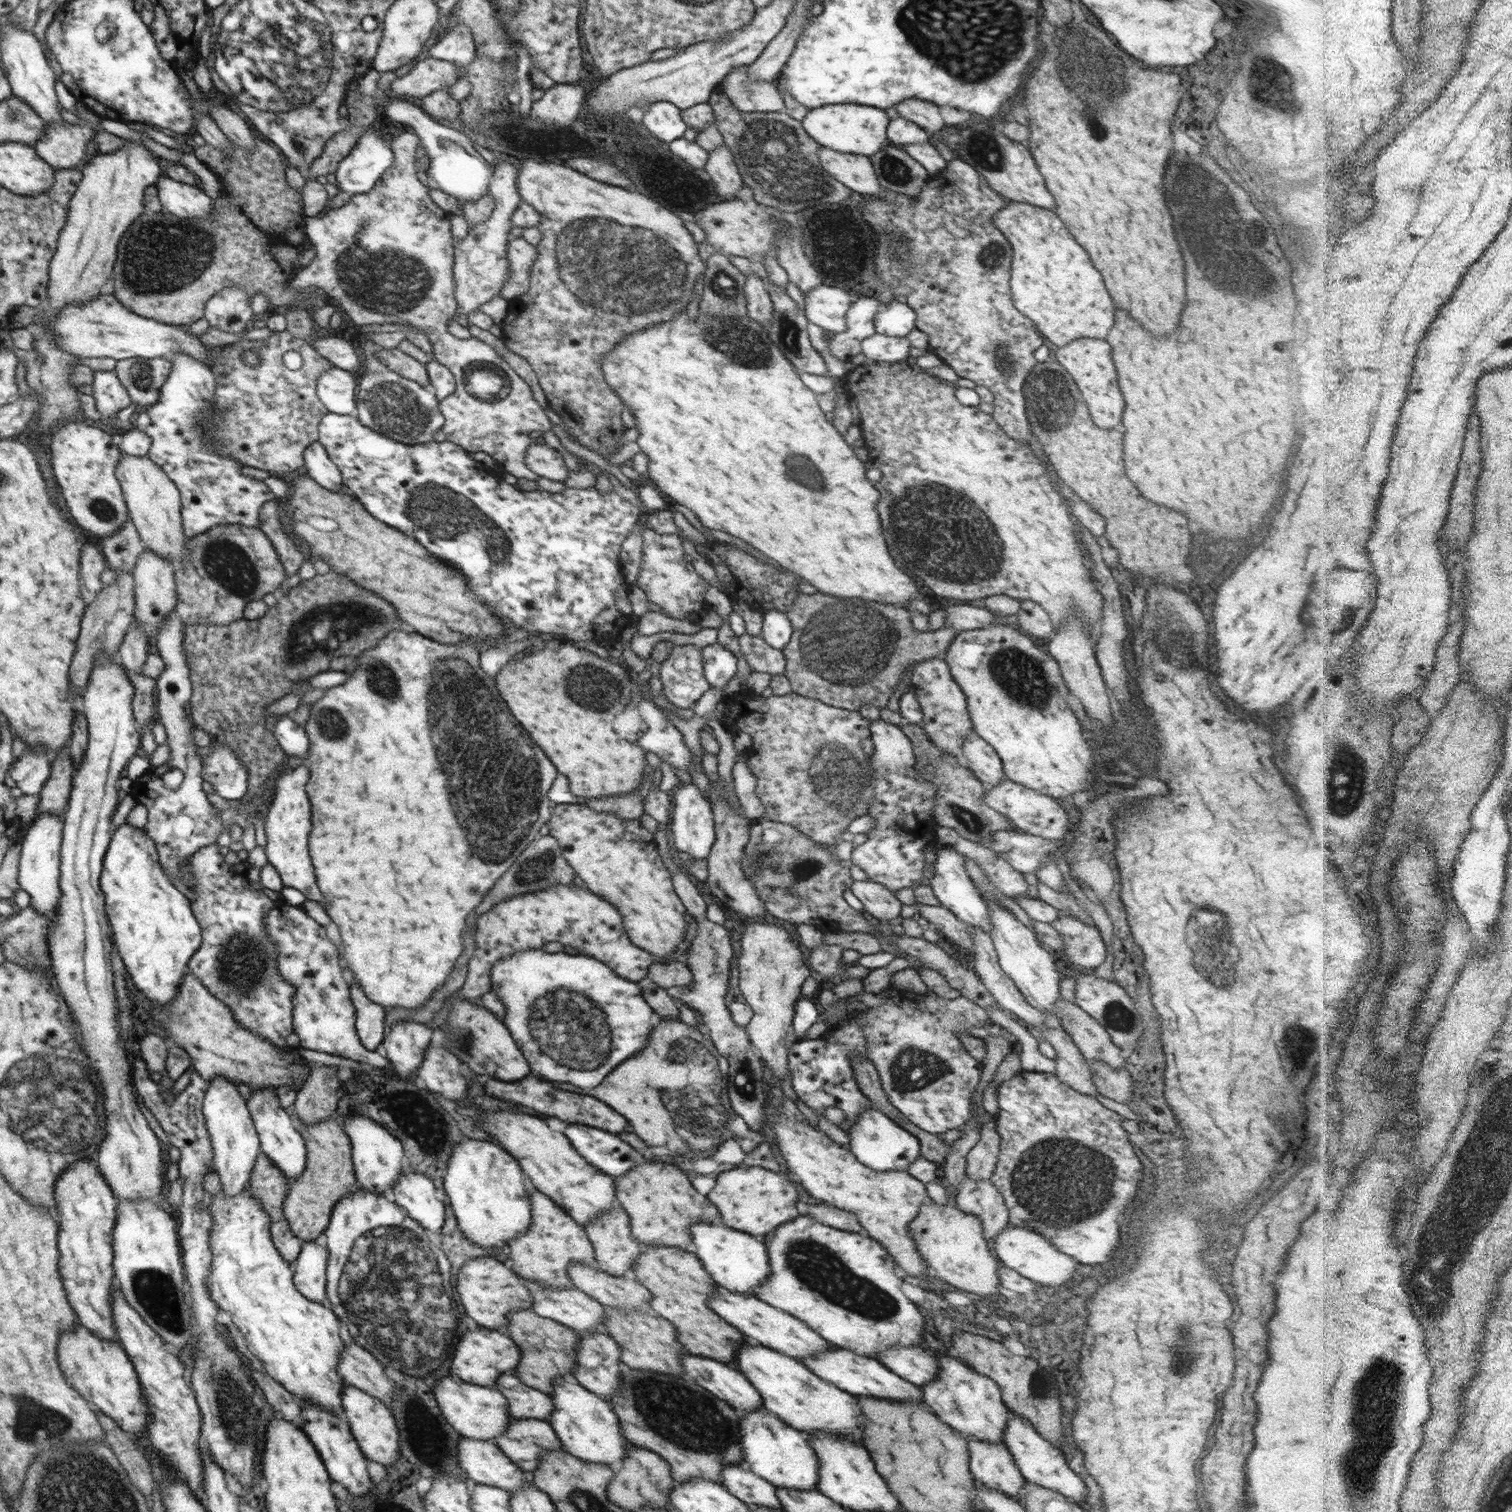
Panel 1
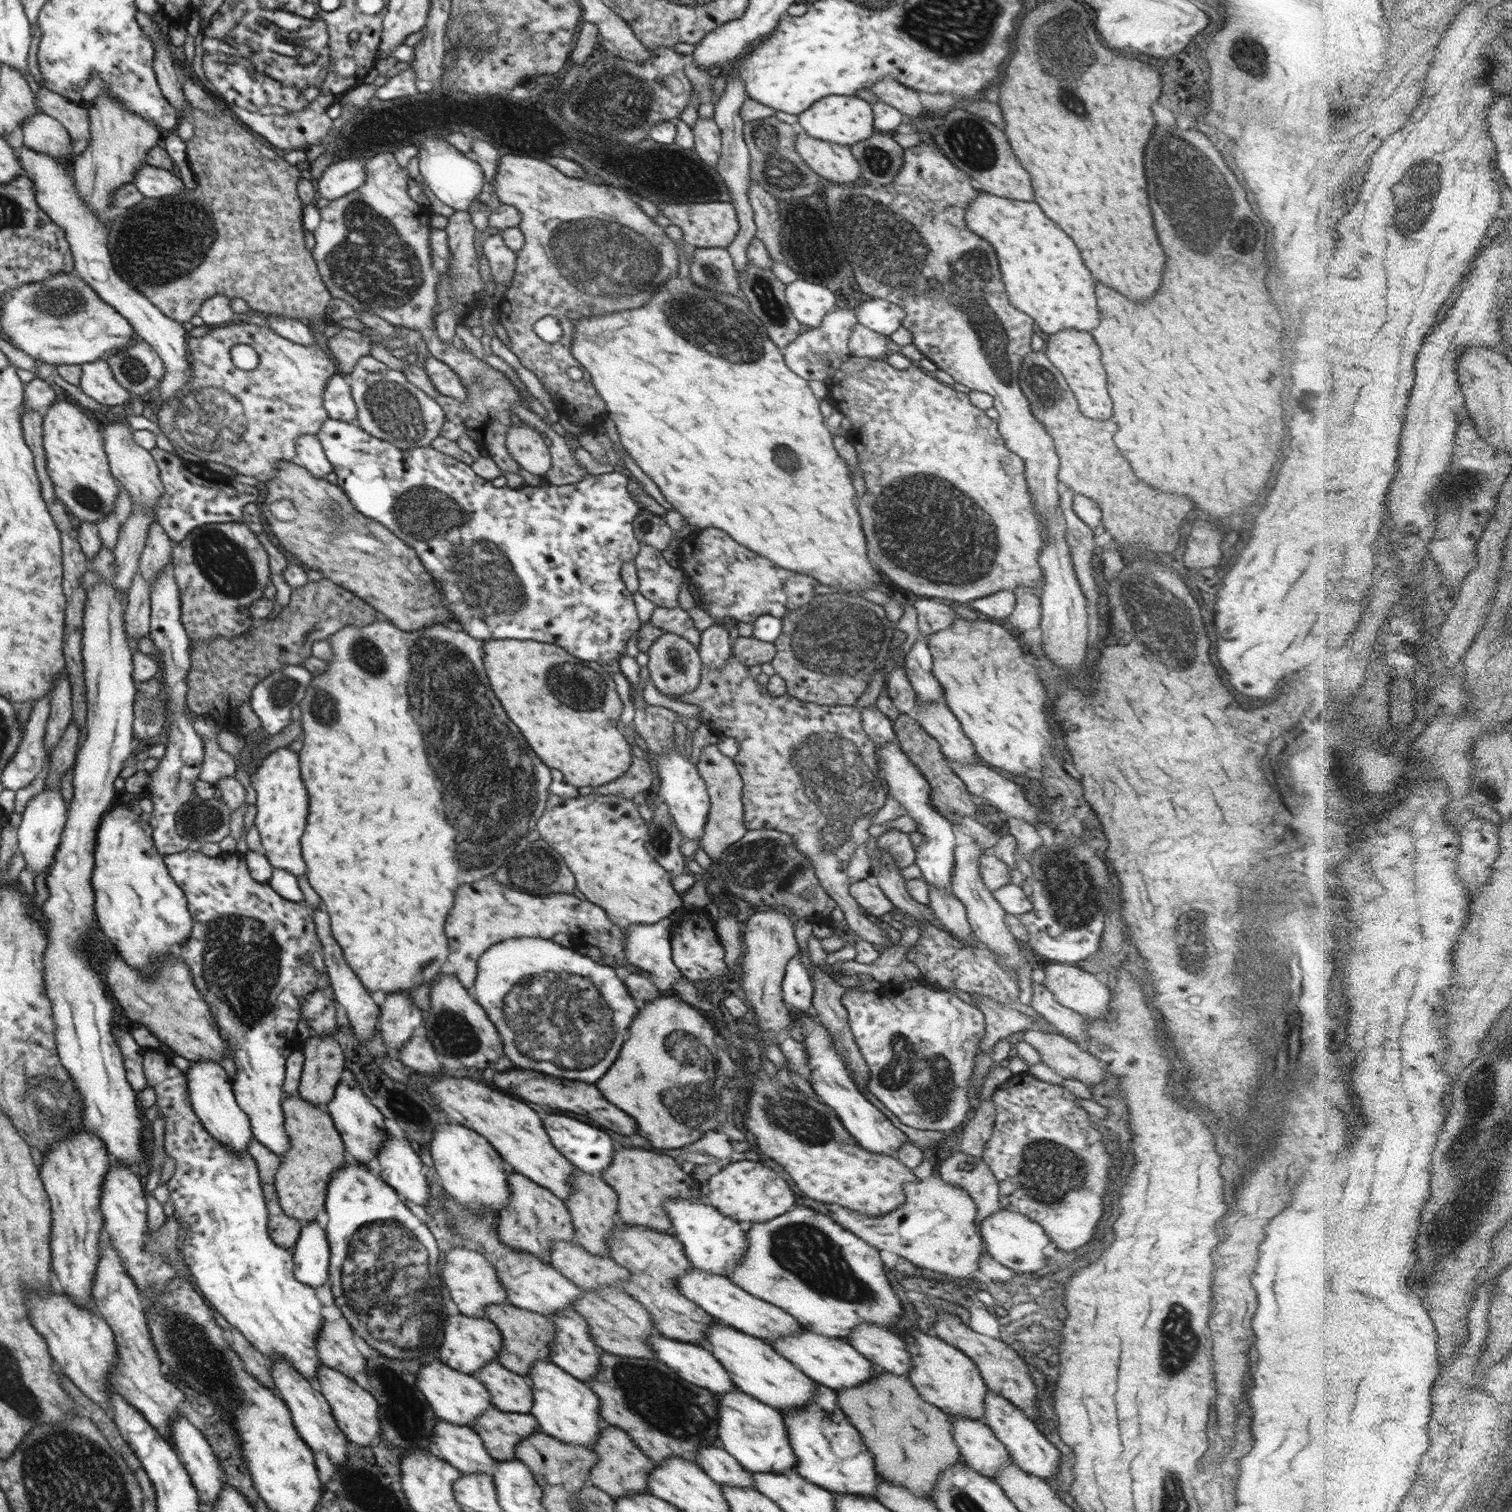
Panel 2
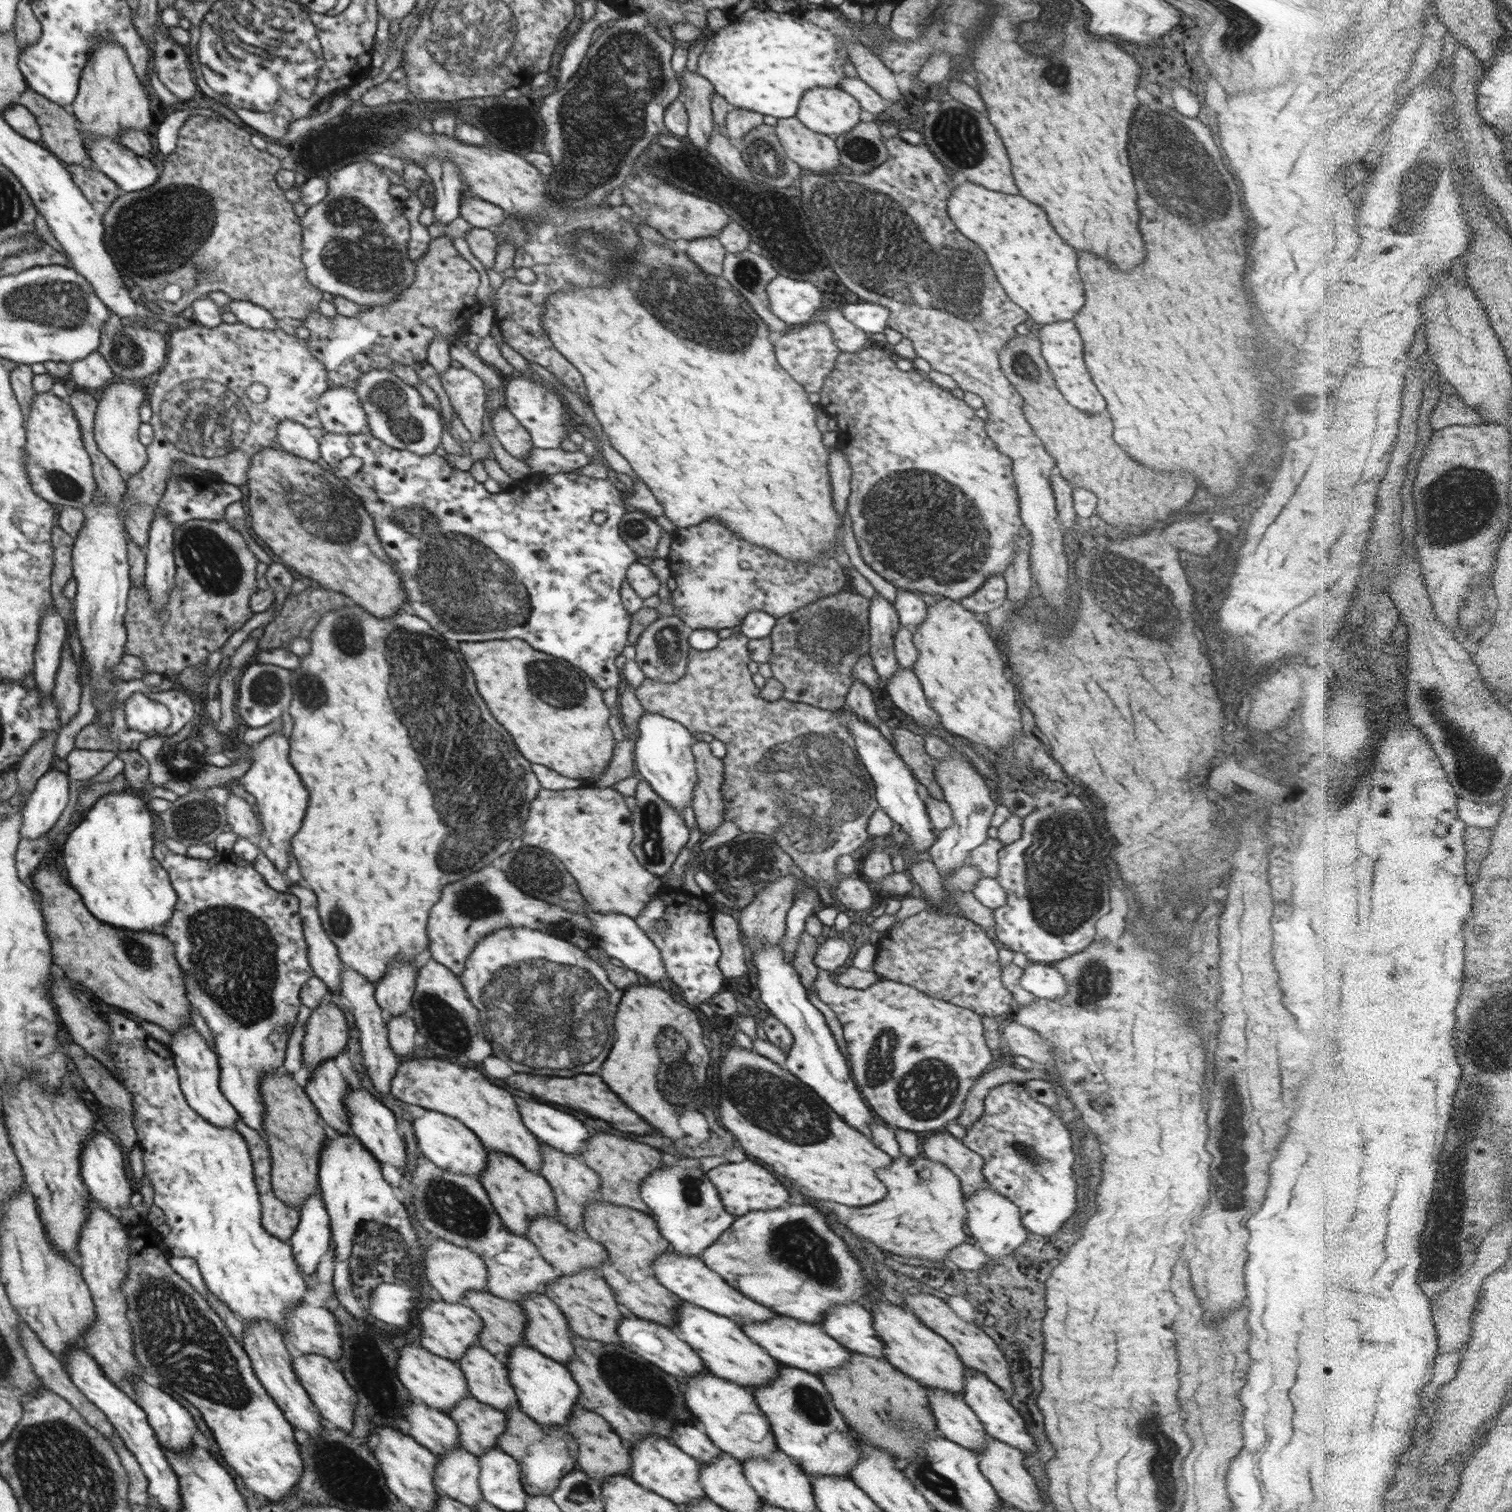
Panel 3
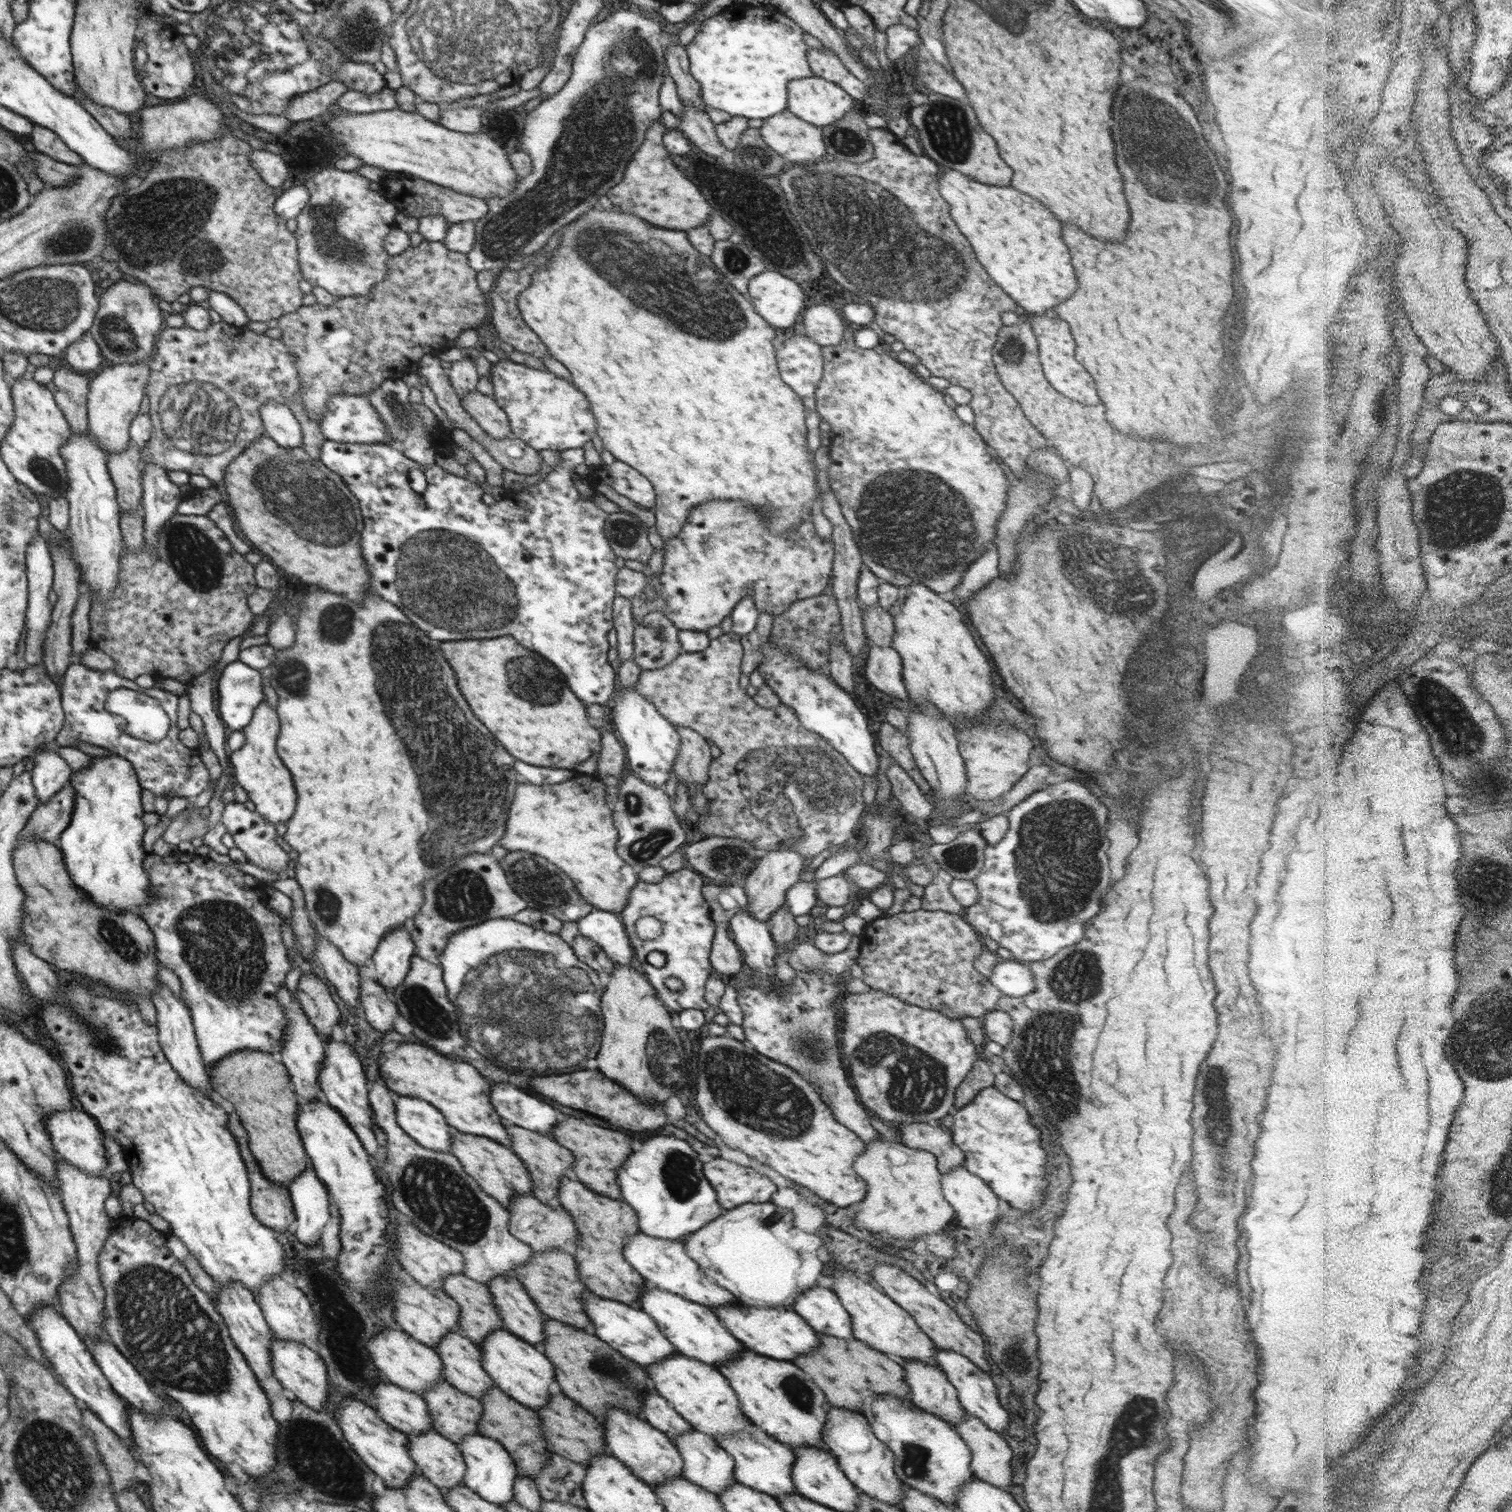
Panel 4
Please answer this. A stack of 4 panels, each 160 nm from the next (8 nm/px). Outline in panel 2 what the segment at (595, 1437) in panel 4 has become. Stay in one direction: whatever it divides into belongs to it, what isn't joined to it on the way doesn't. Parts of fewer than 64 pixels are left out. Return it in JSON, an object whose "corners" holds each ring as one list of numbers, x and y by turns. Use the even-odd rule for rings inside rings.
{"corners":[[602,1425,599,1437,592,1450,597,1455,597,1461,589,1472,589,1484,607,1492,613,1500,621,1496,650,1493,649,1476,655,1463,646,1456,637,1444,621,1428,612,1425]]}

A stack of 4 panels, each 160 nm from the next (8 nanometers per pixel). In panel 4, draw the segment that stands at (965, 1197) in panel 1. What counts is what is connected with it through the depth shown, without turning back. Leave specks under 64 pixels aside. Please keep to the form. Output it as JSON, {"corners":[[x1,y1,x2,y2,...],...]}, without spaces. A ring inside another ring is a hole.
{"corners":[[925,1122,894,1123,892,1126,898,1132,898,1142,931,1152,937,1158,937,1167,942,1173,963,1166,964,1153,954,1144,951,1134,941,1127]]}

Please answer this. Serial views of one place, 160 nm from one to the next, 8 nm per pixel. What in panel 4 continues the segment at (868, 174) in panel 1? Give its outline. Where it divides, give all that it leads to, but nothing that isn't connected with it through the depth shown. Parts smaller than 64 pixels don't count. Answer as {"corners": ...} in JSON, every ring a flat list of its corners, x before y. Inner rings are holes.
{"corners":[[788,110,763,119,763,124,759,129,764,142,773,148,779,156,783,156,789,164,816,163,824,158,829,158,820,127,807,123]]}

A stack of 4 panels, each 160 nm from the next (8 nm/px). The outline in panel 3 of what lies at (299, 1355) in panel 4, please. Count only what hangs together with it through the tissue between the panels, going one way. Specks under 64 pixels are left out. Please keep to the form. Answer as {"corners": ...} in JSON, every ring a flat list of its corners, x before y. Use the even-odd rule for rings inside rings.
{"corners":[[304,1354,293,1358,293,1369,300,1384,306,1389,314,1406,319,1410,321,1418,343,1431,351,1431,354,1408,356,1408,356,1394,348,1386,346,1378,336,1369,336,1363,319,1354]]}

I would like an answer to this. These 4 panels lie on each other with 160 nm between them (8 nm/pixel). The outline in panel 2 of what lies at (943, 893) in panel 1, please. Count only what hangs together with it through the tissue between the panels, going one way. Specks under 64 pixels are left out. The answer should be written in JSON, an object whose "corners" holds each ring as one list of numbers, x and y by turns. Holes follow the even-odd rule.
{"corners":[[898,743,884,744,877,748,875,754,880,759,880,772,888,783,888,797,898,801,906,815,911,816,917,824,917,831,922,834,920,845,915,847,916,863,922,871,922,878,930,885,936,885,941,889,948,889,951,892,951,878,954,874,954,847,956,839,952,833,953,824,942,816,935,806,930,804,930,785,922,776,922,773,908,760,906,754,901,750]]}

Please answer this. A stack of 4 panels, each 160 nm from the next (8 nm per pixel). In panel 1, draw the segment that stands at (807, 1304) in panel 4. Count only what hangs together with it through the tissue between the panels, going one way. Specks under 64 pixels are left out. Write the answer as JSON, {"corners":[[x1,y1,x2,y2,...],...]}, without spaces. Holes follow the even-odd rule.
{"corners":[[921,1347,888,1348,876,1358,894,1374,921,1387,937,1377,937,1362,933,1353]]}

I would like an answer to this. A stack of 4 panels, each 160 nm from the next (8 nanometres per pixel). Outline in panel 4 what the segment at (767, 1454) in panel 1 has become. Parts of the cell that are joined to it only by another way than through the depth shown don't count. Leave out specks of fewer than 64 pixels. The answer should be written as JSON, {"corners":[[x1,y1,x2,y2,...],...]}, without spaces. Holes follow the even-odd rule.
{"corners":[[676,1354,644,1367,657,1394,665,1398,694,1429,715,1438,716,1435,737,1435,754,1425,741,1411,729,1381,714,1366]]}

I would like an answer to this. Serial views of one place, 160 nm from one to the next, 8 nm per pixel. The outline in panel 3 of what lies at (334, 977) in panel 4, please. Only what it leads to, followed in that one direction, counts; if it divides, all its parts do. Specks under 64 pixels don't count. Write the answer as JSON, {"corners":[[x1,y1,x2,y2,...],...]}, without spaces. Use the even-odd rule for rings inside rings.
{"corners":[[344,966,340,975,340,994,350,1002,354,1008,354,1018,359,1030,361,1040,361,1051,367,1073,369,1074,373,1087,381,1096,392,1096,391,1080,397,1073,399,1059,396,1058,393,1048,390,1046,386,1020,383,1017,383,1010,380,1009,375,1000,375,987,373,983,368,982,359,972,353,968],[420,1153,416,1158,416,1169,412,1170,410,1184,412,1186,410,1201,416,1210,414,1218,420,1222,430,1236,435,1235,445,1242,466,1248,479,1255,486,1264,488,1272,488,1284,486,1284,488,1293,518,1303,528,1295,543,1294,548,1284,554,1284,561,1277,561,1274,542,1258,536,1246,529,1239,522,1238,522,1235,510,1232,508,1228,504,1227,479,1180,468,1175,456,1175,450,1171,439,1169,436,1164]]}

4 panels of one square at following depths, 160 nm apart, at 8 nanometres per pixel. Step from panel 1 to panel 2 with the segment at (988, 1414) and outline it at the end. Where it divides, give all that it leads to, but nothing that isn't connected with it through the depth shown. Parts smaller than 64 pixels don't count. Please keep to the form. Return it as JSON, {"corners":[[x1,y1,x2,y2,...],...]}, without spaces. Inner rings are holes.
{"corners":[[911,1329,910,1334,902,1336,901,1339,906,1345,906,1351,910,1353,911,1369,909,1380,919,1392,919,1396,935,1407,942,1409,949,1416,960,1415,964,1418,982,1421,985,1419,985,1394,988,1390,986,1383,982,1380,978,1367,974,1361,965,1356,956,1348,948,1345,945,1340,938,1336,931,1336,919,1329]]}

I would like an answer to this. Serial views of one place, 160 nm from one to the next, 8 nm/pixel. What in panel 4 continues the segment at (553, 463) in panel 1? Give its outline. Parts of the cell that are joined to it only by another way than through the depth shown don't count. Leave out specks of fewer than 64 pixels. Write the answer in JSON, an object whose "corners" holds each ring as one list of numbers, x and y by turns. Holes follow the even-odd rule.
{"corners":[[468,392,460,398,463,409,490,435,497,439,513,438,508,415,494,398,480,392]]}

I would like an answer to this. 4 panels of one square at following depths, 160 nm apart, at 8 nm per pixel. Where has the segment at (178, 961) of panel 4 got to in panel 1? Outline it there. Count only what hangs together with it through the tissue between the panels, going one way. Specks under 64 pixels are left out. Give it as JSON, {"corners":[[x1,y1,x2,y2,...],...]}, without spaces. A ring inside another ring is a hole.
{"corners":[[217,844,190,855,194,896,191,909,201,928,202,942,187,964,212,996,222,1001,242,1028,263,1036,277,1048,289,1050,286,1037,294,1033,293,996,296,987,280,974,276,943,269,939,265,918,274,902,258,883,260,869,248,861,227,864],[274,1087,252,1089,250,1099,245,1101,248,1105,253,1125,259,1136,261,1152,283,1172,288,1180,297,1179,306,1168,306,1145,301,1132,298,1132,290,1116,280,1105]]}

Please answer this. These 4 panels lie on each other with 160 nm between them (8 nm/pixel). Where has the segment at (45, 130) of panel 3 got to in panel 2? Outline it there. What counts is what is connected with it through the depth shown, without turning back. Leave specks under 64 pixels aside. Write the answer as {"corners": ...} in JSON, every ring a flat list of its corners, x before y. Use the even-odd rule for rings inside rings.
{"corners":[[40,87,35,94,35,105,40,113,55,118,68,131,71,138,71,157,79,155,90,140,88,109,67,98]]}

